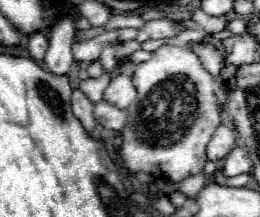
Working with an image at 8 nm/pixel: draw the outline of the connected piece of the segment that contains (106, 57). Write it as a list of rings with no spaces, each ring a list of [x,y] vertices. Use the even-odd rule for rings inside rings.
[[[107,43],[107,45],[103,45],[103,51],[101,51],[99,61],[101,61],[101,65],[103,65],[105,71],[113,71],[115,65],[117,65],[117,57],[115,57],[117,45],[119,43]]]

